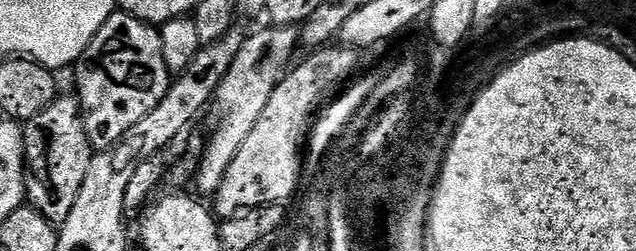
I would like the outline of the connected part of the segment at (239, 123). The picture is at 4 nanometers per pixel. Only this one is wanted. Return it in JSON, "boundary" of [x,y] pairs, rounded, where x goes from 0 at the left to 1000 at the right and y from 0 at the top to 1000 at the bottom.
{"boundary":[[[439,100],[385,147],[381,207],[368,223],[362,287],[355,287],[349,335],[340,355],[336,422],[346,434],[346,490],[327,566],[324,622],[308,701],[308,741],[316,777],[333,781],[344,757],[368,622],[374,622],[374,590],[381,590],[381,574],[387,574],[387,542],[399,526],[399,494],[406,494],[418,414],[425,414],[425,382],[461,259],[459,211],[465,199],[465,167],[469,183],[467,124],[464,135],[458,100]]]}

